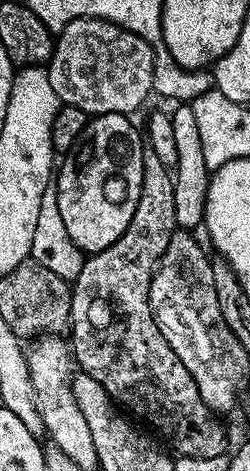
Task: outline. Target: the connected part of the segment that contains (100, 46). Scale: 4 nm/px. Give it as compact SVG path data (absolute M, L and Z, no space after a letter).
M82 18L63 24L55 36L52 57L46 64L46 70L61 104L82 109L89 117L102 114L131 116L132 111L143 105L144 98L153 94L156 78L152 46L133 31L119 27L109 19Z

